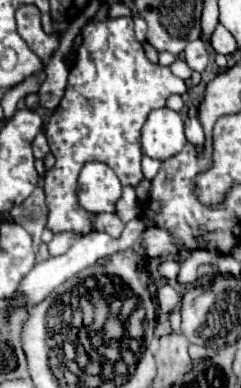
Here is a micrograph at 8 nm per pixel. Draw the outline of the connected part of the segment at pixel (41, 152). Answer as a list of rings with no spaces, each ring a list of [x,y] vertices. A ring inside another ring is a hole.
[[[39,133],[39,135],[33,139],[33,155],[35,155],[37,159],[43,159],[47,153],[49,153],[47,139],[45,139],[43,133]]]

